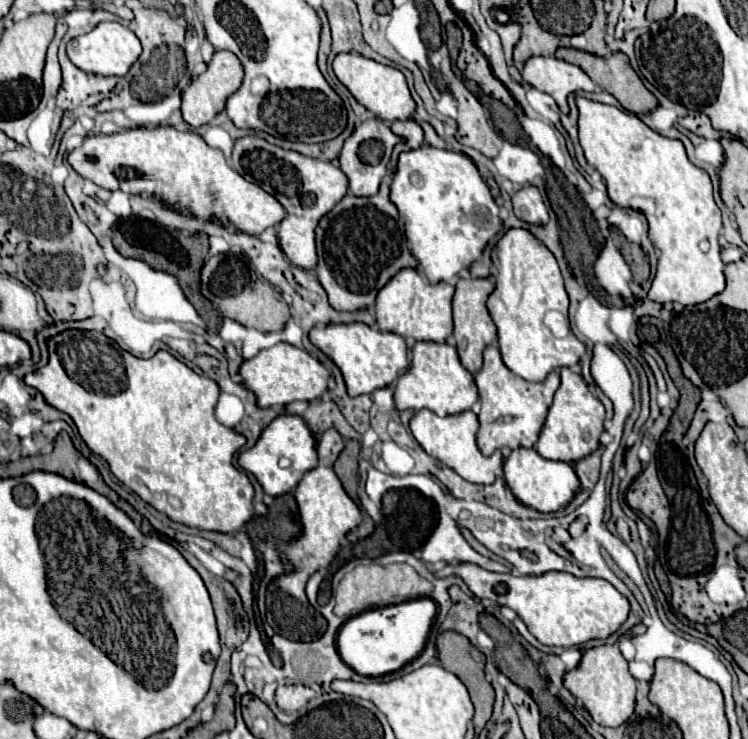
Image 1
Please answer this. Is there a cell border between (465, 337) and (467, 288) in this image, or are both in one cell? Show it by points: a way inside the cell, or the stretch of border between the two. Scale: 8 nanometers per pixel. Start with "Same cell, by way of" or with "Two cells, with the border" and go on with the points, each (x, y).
Same cell, by way of (472, 313)

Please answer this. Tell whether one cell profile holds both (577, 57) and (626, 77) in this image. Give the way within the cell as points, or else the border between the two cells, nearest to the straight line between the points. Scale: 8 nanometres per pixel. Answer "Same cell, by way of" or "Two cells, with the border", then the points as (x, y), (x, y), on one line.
Same cell, by way of (619, 78)

